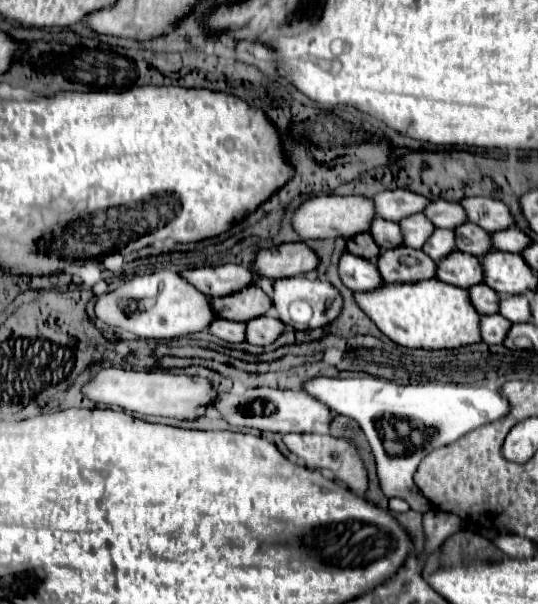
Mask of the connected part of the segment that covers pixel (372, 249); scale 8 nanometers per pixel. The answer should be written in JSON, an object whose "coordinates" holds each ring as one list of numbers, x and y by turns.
{"coordinates":[[359,233,355,237,349,237,347,239,347,251,363,257,363,259,373,259,379,255,379,247,375,245,373,237,369,233]]}

